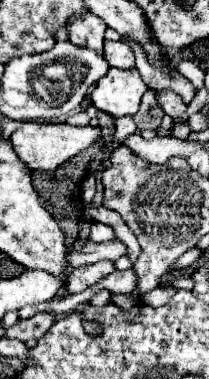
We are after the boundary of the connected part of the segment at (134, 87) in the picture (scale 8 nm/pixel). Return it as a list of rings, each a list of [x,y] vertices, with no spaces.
[[[110,68],[108,74],[98,80],[98,86],[92,92],[92,104],[98,110],[112,114],[114,118],[124,114],[136,114],[146,90],[148,86],[144,84],[136,68]]]

